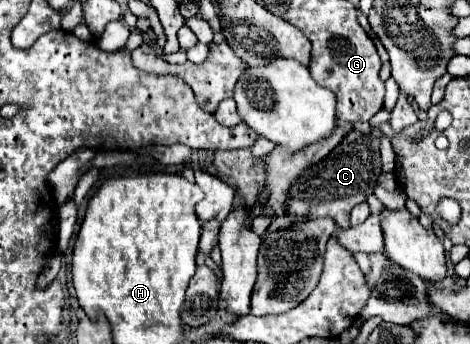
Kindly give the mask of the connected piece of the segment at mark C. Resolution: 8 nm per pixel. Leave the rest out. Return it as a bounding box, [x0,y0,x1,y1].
[285,130,381,228]

